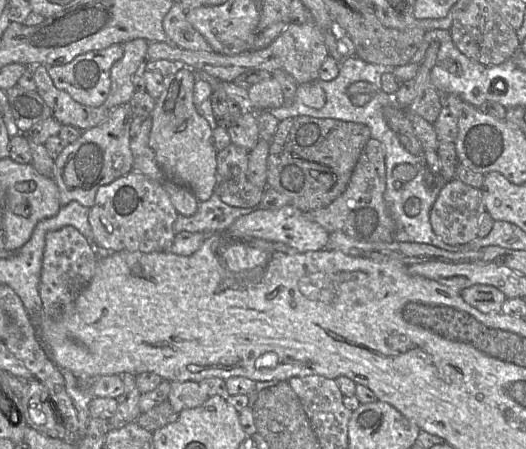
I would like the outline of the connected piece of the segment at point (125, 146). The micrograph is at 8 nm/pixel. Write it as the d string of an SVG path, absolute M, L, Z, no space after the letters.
M130 102L115 107L103 123L83 131L81 136L75 142L69 143L54 160L54 179L59 189L61 206L76 201L92 208L101 186L133 170L130 127L134 116Z

